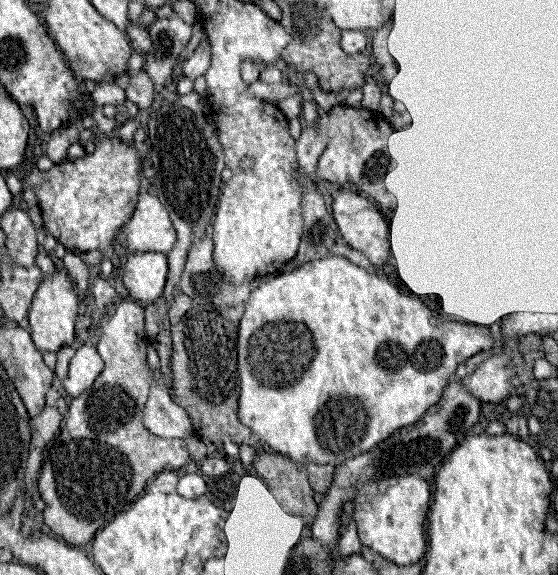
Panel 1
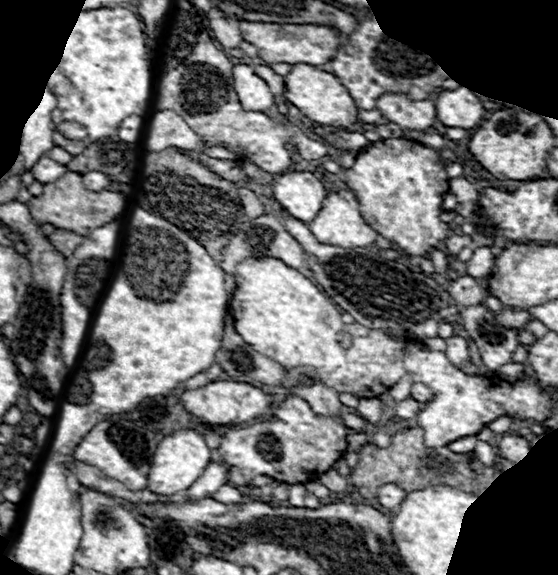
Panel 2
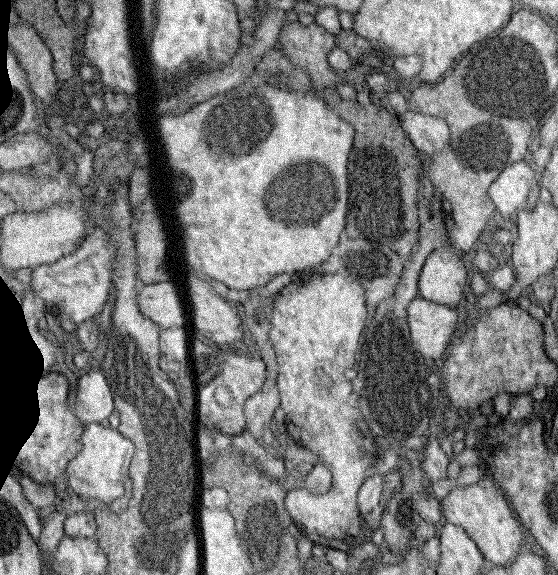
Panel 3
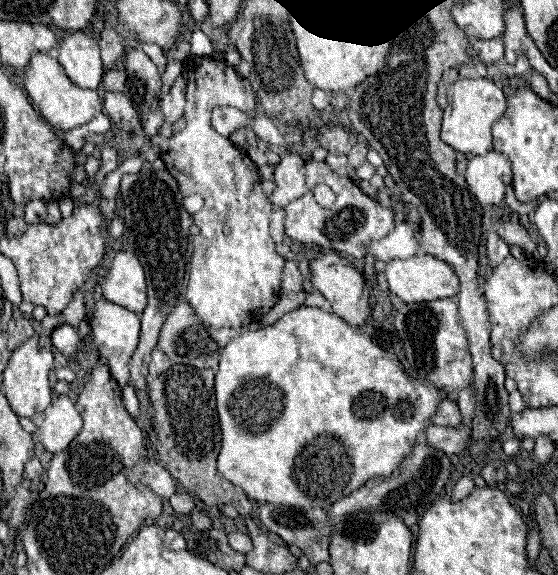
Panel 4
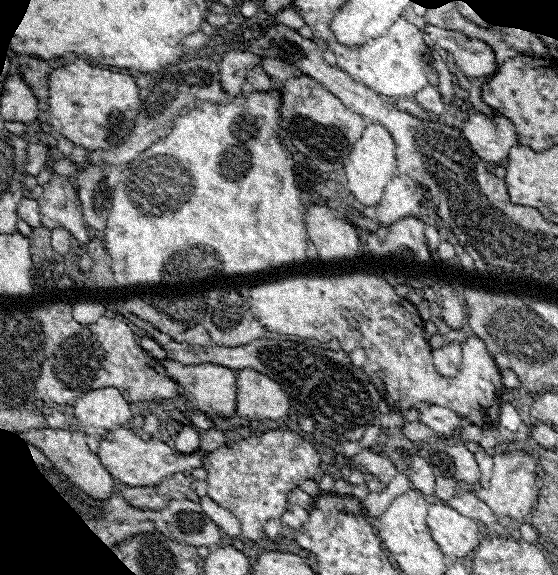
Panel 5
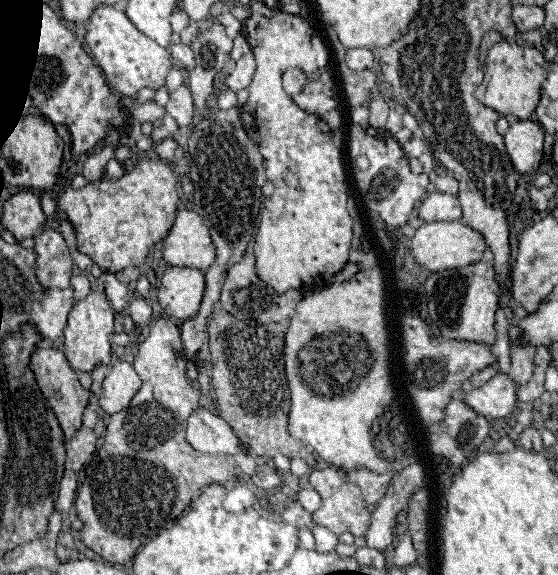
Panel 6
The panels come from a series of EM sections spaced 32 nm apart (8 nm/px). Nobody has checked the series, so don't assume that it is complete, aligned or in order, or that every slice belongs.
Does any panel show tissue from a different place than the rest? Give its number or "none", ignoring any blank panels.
none

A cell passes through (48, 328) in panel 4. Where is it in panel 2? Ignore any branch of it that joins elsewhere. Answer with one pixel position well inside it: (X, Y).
(324, 101)

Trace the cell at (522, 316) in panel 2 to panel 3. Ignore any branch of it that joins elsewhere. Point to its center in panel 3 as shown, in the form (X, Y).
(428, 507)

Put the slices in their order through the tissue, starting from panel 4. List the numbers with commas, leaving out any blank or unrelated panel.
4, 5, 3, 6, 1, 2

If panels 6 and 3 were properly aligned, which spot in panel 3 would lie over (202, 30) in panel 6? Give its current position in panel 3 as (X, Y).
(410, 536)

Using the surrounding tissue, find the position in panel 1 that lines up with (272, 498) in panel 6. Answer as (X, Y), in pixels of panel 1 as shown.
(222, 485)

